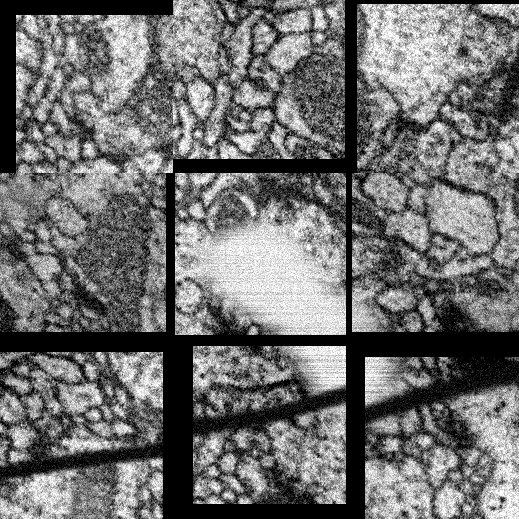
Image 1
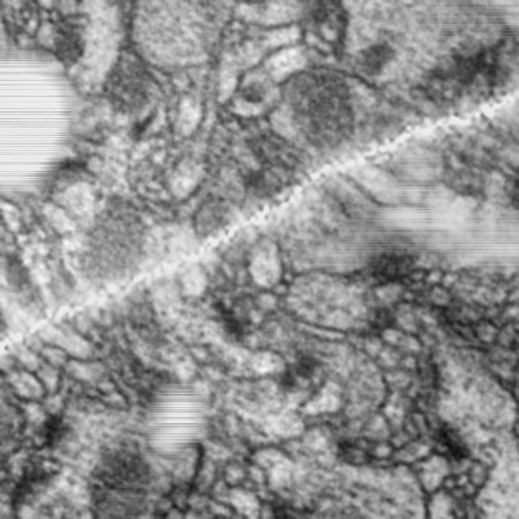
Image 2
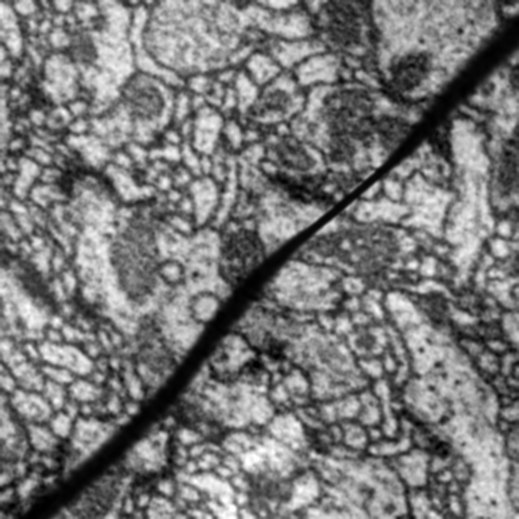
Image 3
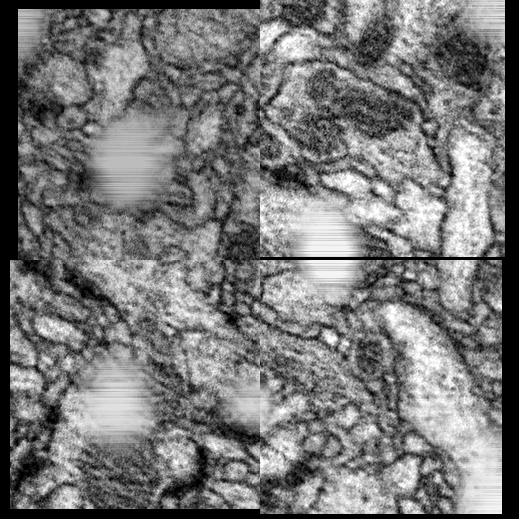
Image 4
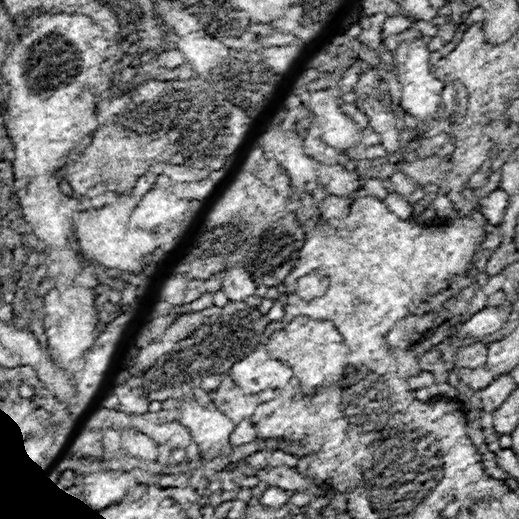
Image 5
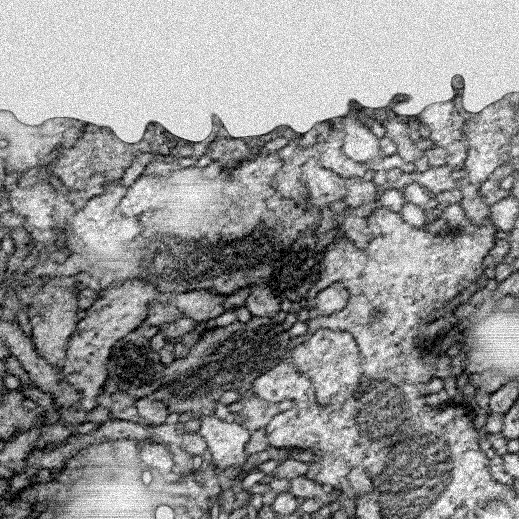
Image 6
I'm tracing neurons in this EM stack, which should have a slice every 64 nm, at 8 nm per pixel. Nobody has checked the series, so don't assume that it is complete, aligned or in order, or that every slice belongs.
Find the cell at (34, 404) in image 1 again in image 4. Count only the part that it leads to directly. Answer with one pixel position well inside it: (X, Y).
(47, 361)

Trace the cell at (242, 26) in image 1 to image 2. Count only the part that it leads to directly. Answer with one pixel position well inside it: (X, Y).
(228, 80)

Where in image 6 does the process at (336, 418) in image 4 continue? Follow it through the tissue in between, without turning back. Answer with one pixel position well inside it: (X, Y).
(150, 409)

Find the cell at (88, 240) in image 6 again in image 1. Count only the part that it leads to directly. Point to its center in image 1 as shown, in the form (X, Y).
(470, 218)

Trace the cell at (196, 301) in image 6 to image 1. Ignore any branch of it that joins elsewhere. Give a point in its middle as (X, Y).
(395, 300)

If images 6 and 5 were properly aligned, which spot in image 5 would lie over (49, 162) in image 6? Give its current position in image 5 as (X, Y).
(58, 168)

